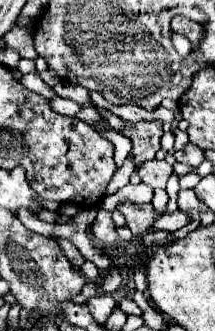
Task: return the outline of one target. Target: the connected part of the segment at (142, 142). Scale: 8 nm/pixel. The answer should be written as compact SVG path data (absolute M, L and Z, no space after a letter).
M134 123L130 129L122 131L132 139L132 153L136 165L140 165L146 159L154 159L156 151L160 149L160 137L162 137L162 123Z

